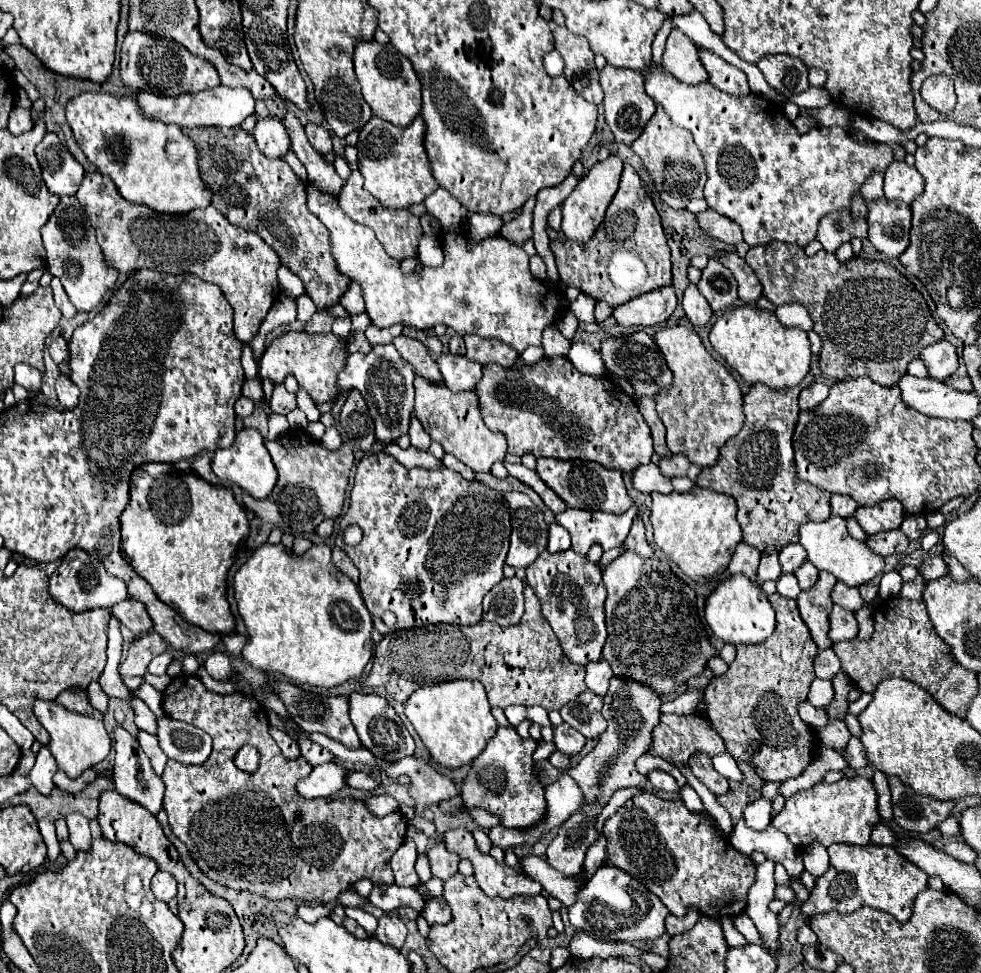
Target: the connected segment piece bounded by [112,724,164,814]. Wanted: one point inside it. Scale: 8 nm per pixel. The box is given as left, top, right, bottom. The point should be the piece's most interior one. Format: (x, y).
(134, 778)

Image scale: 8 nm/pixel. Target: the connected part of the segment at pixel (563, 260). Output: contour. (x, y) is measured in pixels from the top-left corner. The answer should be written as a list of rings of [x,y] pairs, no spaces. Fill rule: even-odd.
[[[624,164],[620,188],[618,188],[616,196],[612,198],[602,224],[596,230],[594,238],[588,242],[588,246],[582,248],[578,242],[572,242],[572,240],[566,240],[564,244],[552,242],[550,246],[552,246],[552,252],[556,256],[556,266],[558,266],[562,282],[580,288],[584,294],[596,296],[596,300],[604,300],[612,308],[616,308],[616,306],[620,306],[620,304],[624,304],[624,302],[628,302],[644,292],[672,284],[670,248],[666,244],[666,234],[664,234],[662,222],[660,222],[658,210],[656,210],[652,198],[648,196],[648,192],[644,190],[640,176],[636,174],[636,170],[630,164]],[[620,248],[626,248],[626,250],[638,254],[646,264],[646,272],[648,272],[646,282],[636,292],[628,292],[624,288],[618,288],[608,276],[608,262],[610,262],[612,254]]]

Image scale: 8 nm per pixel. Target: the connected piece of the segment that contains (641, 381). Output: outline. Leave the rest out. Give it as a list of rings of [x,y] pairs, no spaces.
[[[634,332],[618,338],[610,336],[602,340],[600,356],[612,374],[618,374],[620,378],[630,382],[636,398],[654,398],[656,392],[672,388],[672,370],[668,368],[660,348],[654,344],[654,338],[650,338],[646,332]]]

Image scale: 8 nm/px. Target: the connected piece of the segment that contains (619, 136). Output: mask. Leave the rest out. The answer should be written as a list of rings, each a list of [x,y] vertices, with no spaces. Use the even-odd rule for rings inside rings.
[[[606,64],[604,70],[600,72],[600,86],[604,90],[604,114],[616,142],[630,146],[642,134],[644,126],[656,112],[656,102],[646,94],[644,84],[644,74],[636,70],[614,68]]]

